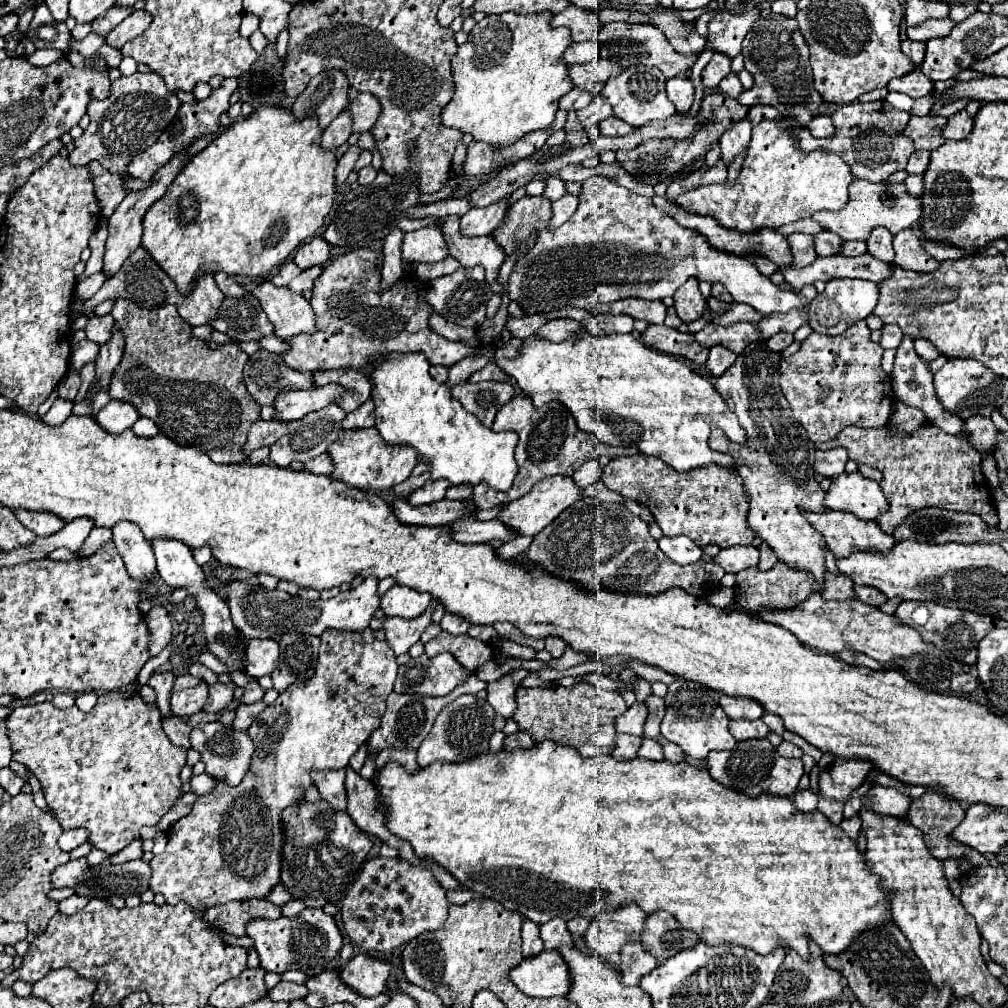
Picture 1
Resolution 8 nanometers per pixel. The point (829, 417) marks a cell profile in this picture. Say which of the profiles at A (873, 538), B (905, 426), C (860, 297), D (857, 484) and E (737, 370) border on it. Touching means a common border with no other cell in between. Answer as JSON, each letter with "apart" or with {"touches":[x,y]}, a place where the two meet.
{"A":"apart","B":{"touches":[890,413]},"C":{"touches":[842,332]},"D":"apart","E":{"touches":[789,405]}}

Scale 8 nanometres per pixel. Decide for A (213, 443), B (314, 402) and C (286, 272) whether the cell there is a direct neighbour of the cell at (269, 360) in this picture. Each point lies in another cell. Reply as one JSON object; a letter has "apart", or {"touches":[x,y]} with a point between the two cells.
{"A":{"touches":[246,386]},"B":{"touches":[291,390]},"C":"apart"}

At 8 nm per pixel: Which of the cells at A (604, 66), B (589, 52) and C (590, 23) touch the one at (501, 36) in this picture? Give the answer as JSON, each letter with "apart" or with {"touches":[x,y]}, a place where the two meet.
{"A":{"touches":[569,77]},"B":{"touches":[563,53]},"C":{"touches":[561,26]}}

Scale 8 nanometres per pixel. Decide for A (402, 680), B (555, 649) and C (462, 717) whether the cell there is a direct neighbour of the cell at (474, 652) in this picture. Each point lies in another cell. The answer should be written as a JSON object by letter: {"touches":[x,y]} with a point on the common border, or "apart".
{"A":{"touches":[455,658]},"B":"apart","C":"apart"}

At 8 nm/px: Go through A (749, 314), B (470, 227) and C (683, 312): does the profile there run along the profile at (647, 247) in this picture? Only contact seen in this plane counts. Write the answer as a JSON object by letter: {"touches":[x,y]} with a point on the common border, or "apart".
{"A":{"touches":[749,306]},"B":{"touches":[496,228]},"C":{"touches":[685,281]}}

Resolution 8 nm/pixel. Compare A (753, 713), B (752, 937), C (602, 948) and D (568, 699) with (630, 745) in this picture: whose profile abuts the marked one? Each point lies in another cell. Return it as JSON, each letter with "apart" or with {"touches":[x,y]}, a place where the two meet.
{"A":"apart","B":{"touches":[622,760]},"C":"apart","D":{"touches":[614,744]}}

